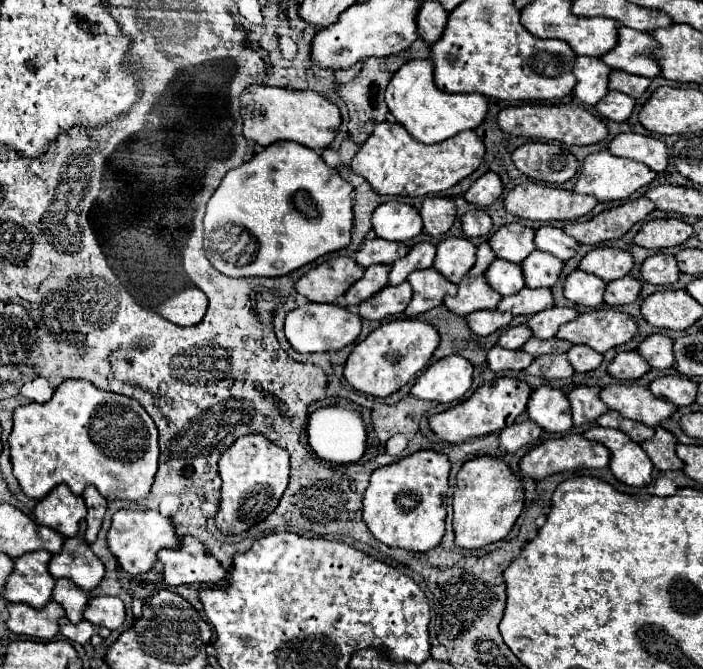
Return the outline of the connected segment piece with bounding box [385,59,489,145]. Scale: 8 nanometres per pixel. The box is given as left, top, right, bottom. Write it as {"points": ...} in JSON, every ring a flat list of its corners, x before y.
{"points":[[431,59,407,61,391,79,387,93,391,115,421,143,435,145,465,129,477,129,487,117,487,99,477,93,443,93,433,81]]}

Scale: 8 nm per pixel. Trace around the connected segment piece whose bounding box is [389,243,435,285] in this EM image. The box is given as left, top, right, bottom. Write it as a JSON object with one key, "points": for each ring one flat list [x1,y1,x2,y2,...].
{"points":[[417,243,405,257,401,257,401,259,397,259,397,263,393,263,393,269,389,273,389,283,399,285,399,283,407,281,409,273,431,267,433,259,435,259,435,245]]}

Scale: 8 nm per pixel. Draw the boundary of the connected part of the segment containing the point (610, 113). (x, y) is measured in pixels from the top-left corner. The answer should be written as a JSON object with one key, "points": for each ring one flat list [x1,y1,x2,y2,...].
{"points":[[609,91,597,103,599,115,603,115,611,121,627,121,629,115,633,113,633,107,635,107,635,99,629,97,629,95,623,95,619,91]]}

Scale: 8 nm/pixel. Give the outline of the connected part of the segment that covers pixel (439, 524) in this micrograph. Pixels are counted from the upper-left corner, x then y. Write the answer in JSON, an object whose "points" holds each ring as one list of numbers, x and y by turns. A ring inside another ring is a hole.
{"points":[[417,451,409,457,403,457,397,463,379,467,371,475,371,483,365,491,363,499,363,519,369,527,369,531,385,545,389,547,401,547,407,551,429,551,435,545,441,543,441,537,445,533,445,517,447,517,447,507,443,505,443,497,449,487,449,471,451,463,443,453,437,451]]}

